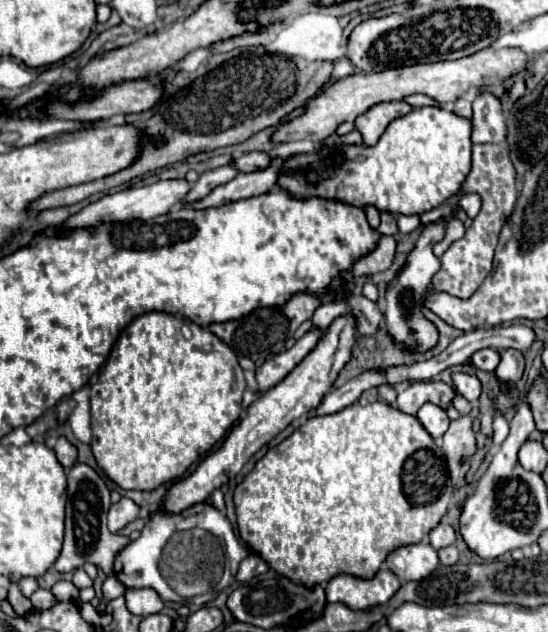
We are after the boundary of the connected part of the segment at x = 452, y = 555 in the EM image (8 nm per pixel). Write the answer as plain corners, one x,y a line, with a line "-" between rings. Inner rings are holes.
449,545
449,547
441,549
441,551
439,551
439,559
441,559
443,565
453,565
453,563
457,563
457,559
459,559
457,547
455,547
455,545

